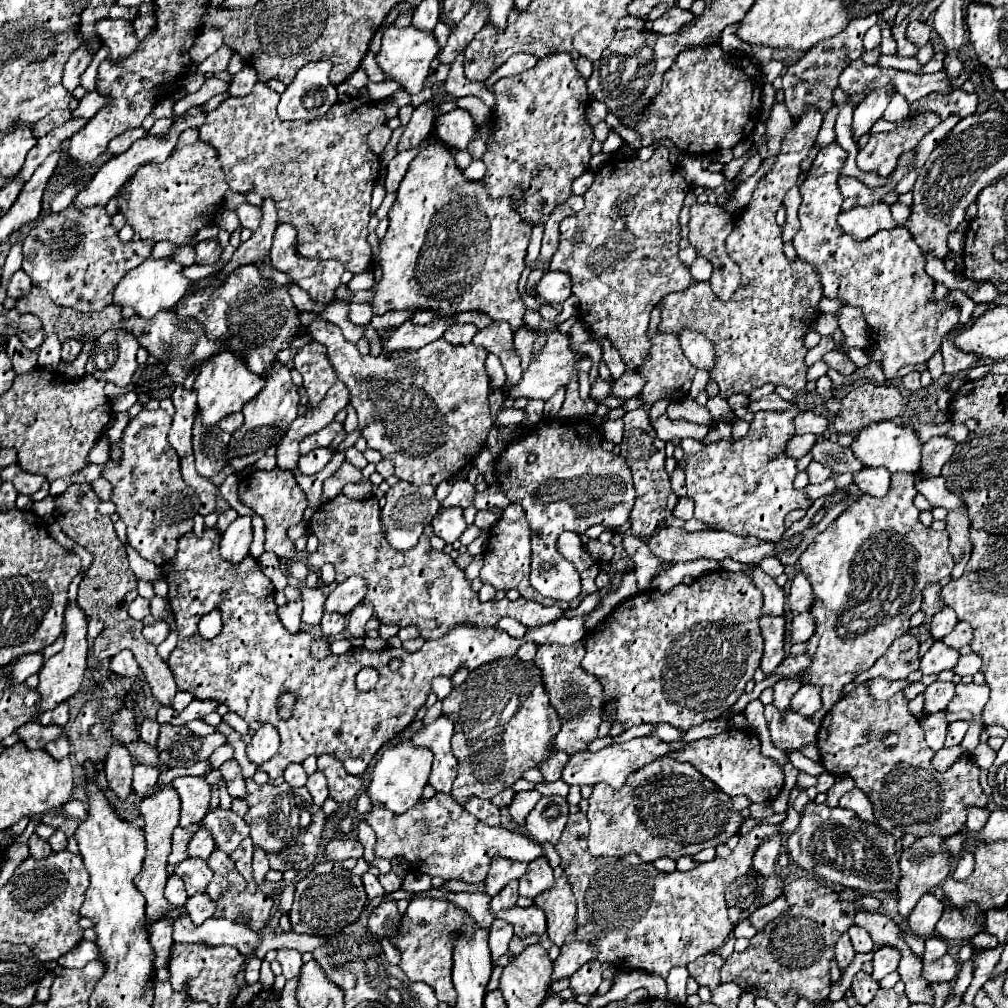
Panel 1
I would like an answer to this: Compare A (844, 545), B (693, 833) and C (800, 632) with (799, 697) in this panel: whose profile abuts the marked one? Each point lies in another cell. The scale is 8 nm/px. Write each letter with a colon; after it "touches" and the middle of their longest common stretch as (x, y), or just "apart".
A: touches (819, 691)
B: apart
C: apart

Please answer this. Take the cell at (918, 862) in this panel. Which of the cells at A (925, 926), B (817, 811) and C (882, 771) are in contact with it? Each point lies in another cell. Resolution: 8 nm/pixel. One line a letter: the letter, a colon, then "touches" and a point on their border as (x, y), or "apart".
A: touches (917, 901)
B: touches (898, 871)
C: touches (930, 835)

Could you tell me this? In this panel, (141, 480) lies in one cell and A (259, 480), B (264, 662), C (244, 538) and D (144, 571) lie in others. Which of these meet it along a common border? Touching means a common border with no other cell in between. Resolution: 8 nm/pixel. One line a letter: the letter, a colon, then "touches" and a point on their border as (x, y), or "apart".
A: apart
B: touches (178, 542)
C: apart
D: touches (145, 558)

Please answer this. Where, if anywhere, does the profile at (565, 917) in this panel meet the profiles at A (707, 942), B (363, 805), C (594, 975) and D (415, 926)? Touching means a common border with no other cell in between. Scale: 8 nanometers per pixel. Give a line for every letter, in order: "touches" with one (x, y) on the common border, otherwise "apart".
A: touches (576, 909)
B: apart
C: apart
D: apart

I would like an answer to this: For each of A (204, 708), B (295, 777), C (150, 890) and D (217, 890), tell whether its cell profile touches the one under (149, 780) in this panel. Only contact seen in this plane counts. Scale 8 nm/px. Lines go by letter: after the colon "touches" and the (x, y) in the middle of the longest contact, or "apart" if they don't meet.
A: apart
B: apart
C: touches (149, 794)
D: apart

